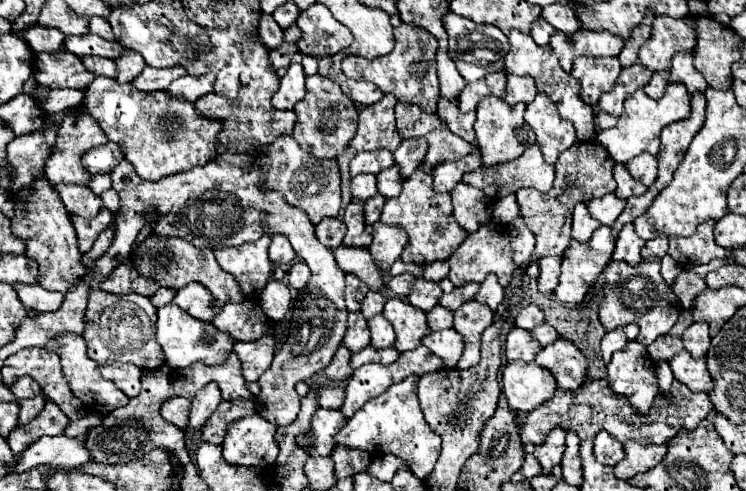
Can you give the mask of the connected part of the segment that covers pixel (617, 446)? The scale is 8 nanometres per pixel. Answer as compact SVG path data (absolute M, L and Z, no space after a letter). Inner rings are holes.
M602 430L594 438L594 456L600 464L614 466L624 458L624 450L622 450L622 444L616 438L612 438L608 432Z

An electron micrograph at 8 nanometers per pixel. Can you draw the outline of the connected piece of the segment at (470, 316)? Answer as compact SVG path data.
M468 300L460 310L454 312L454 328L464 336L464 352L456 364L456 368L470 368L480 360L480 336L494 322L494 312L476 302Z

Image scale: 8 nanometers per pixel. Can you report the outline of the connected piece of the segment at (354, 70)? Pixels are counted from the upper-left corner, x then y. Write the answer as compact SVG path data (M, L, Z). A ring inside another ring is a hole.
M404 22L398 28L394 28L394 36L396 36L396 46L388 56L380 56L376 60L346 56L342 62L342 72L354 80L374 82L384 94L394 94L398 100L418 104L424 112L436 112L436 104L440 98L436 60L434 60L438 48L436 38L432 38L432 34L428 34L426 30Z

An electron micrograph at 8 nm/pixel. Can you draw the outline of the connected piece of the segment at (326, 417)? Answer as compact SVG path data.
M318 408L312 416L312 428L302 438L298 436L298 446L306 448L310 456L330 456L334 448L334 434L346 424L346 418L340 410L322 410Z

